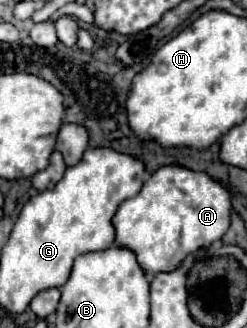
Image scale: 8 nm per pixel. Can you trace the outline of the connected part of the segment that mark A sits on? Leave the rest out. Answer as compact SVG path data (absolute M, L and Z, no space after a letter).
M165 166L143 184L135 198L125 200L115 212L115 244L131 250L143 272L155 276L159 272L177 270L187 254L221 240L229 228L229 220L229 192L219 182L209 178L205 172Z

